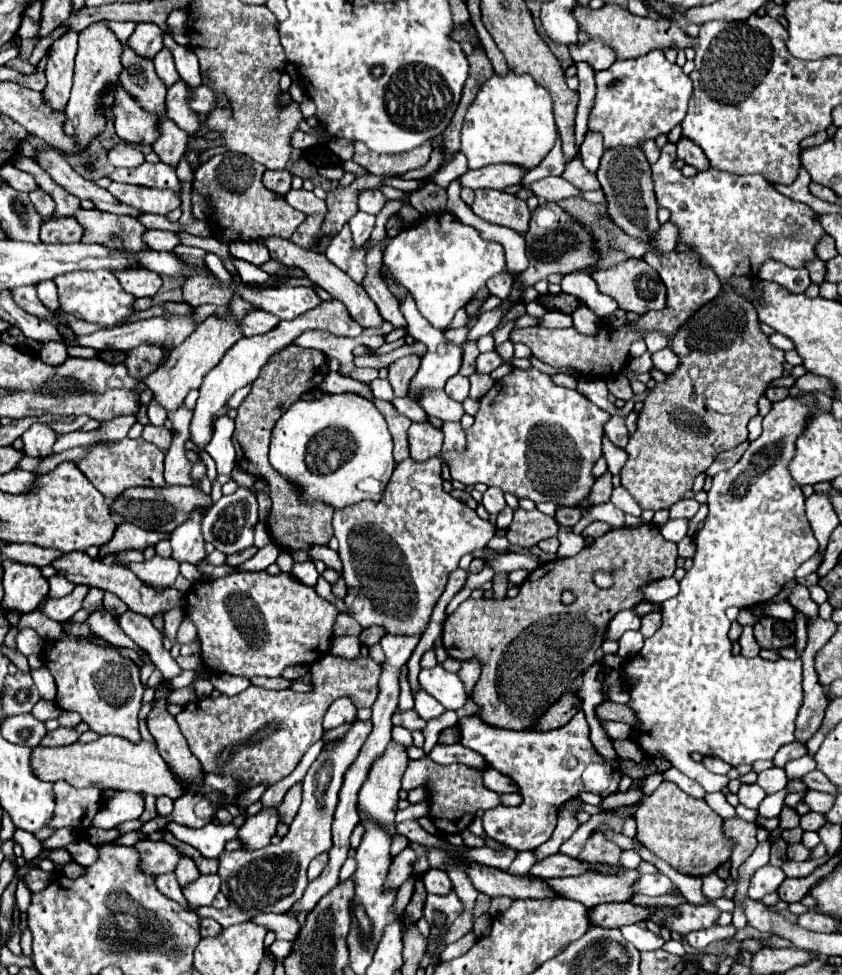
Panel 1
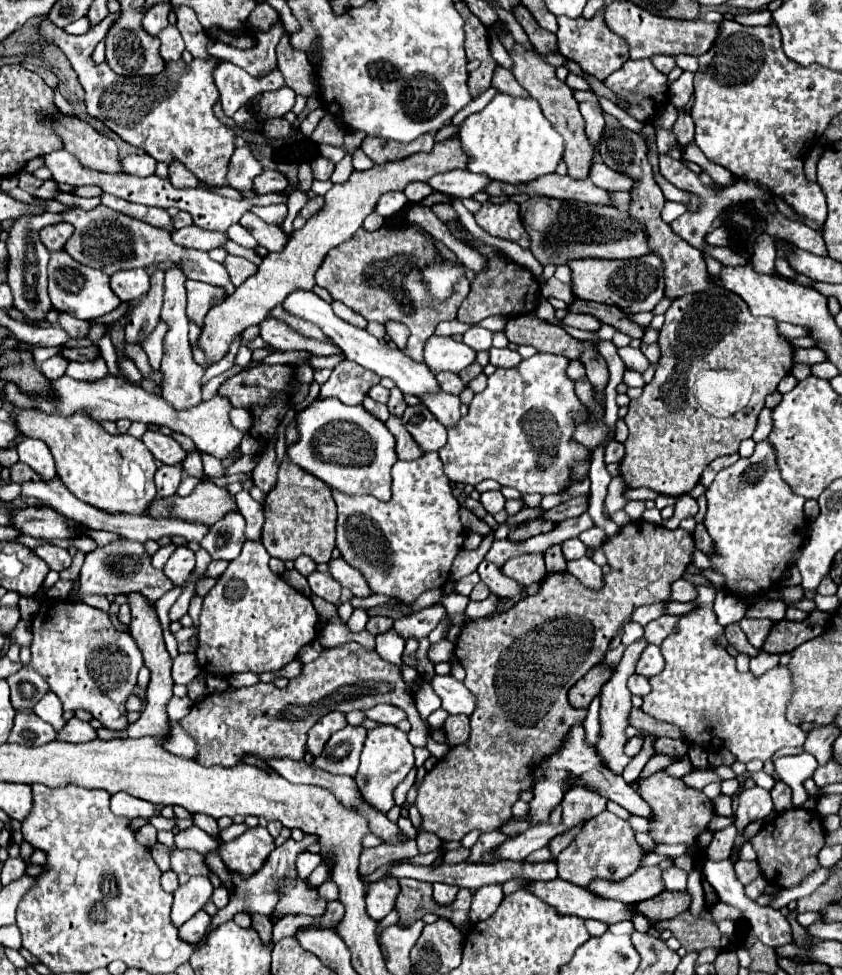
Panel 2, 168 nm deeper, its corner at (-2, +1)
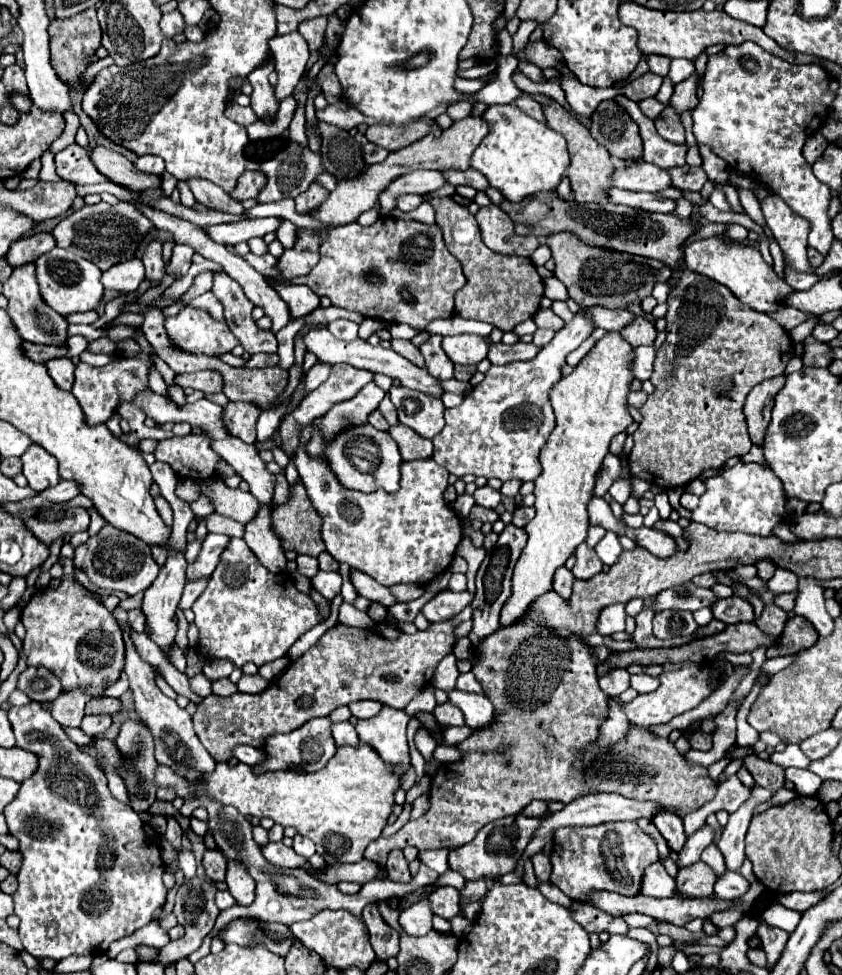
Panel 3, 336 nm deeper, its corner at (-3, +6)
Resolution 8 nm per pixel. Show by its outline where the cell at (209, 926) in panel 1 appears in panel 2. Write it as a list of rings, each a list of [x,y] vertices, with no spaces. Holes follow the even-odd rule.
[[[200,910],[198,914],[194,914],[194,918],[190,918],[188,922],[184,922],[184,924],[178,928],[178,932],[182,934],[182,938],[184,938],[186,942],[198,944],[198,942],[204,938],[204,934],[206,934],[208,928],[210,928],[210,916],[208,916],[204,910]]]

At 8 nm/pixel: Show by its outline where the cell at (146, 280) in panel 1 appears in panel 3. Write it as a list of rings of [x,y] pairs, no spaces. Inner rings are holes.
[[[127,259],[113,265],[101,275],[101,283],[113,291],[135,291],[145,279],[145,269],[141,259]]]

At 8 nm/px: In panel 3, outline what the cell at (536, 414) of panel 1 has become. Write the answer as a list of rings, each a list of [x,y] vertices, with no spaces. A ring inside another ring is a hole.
[[[577,313],[571,323],[555,333],[553,341],[547,343],[535,359],[499,367],[493,365],[459,407],[445,409],[445,427],[433,437],[435,463],[457,477],[473,473],[501,481],[535,481],[535,475],[539,475],[539,449],[555,427],[549,391],[561,377],[559,369],[565,365],[565,357],[593,331],[595,323],[585,313]]]

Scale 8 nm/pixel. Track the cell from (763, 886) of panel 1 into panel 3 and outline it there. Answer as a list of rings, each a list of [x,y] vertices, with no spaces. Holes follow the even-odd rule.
[[[723,873],[715,883],[715,895],[721,899],[735,899],[741,897],[749,889],[749,883],[739,873]]]

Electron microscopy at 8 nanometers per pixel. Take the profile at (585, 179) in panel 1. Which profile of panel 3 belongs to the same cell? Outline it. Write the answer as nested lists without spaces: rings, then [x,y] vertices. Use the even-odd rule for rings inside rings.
[[[639,161],[631,165],[621,165],[613,173],[613,187],[627,189],[627,191],[649,191],[649,193],[659,193],[663,189],[673,187],[671,175],[651,163]]]

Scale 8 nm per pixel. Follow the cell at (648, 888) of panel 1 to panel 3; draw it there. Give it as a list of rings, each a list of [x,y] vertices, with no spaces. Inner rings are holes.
[[[703,825],[701,829],[697,829],[685,843],[685,847],[679,853],[679,867],[687,867],[691,863],[699,861],[701,851],[711,845],[715,841],[715,831],[709,825]]]

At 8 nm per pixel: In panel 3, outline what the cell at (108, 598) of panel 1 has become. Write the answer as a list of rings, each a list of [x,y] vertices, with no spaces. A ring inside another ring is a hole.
[[[139,609],[129,611],[129,623],[131,623],[131,627],[133,627],[137,633],[143,633],[143,631],[145,631],[145,617],[143,617],[143,613],[141,613]]]

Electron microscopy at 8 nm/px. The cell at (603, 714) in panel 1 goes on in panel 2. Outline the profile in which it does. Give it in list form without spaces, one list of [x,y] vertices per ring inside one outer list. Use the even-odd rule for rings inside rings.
[[[632,708],[630,710],[630,716],[628,716],[628,724],[634,726],[636,730],[640,730],[642,734],[648,734],[648,736],[668,736],[668,738],[682,738],[678,734],[678,728],[666,724],[666,722],[660,722],[656,718],[652,718],[650,714],[642,712],[642,708]]]

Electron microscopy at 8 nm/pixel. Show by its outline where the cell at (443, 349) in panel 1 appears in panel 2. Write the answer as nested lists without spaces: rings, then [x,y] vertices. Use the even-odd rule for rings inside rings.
[[[432,336],[424,346],[424,364],[434,374],[460,372],[468,364],[472,364],[474,358],[476,352],[470,346],[450,336]]]

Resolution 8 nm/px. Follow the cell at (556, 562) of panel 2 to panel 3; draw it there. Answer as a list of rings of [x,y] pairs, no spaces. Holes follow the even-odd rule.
[[[559,567],[559,569],[555,571],[553,591],[555,591],[557,595],[561,595],[561,597],[567,601],[567,599],[571,597],[571,591],[573,591],[573,581],[575,581],[573,573],[571,573],[569,569],[565,569],[565,567]]]

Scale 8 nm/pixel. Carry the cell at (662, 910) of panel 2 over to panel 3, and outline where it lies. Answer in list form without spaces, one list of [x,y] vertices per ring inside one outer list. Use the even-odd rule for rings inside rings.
[[[697,861],[695,865],[679,869],[677,889],[683,893],[683,897],[707,897],[713,895],[715,881],[717,875],[711,871],[711,867]]]

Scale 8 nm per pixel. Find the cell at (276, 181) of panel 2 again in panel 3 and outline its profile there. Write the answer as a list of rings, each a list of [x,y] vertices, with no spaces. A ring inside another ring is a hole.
[[[245,171],[239,179],[237,179],[237,185],[235,189],[229,193],[231,199],[235,201],[245,201],[245,199],[253,199],[255,193],[259,193],[259,189],[263,187],[263,181],[265,177],[257,171]]]

